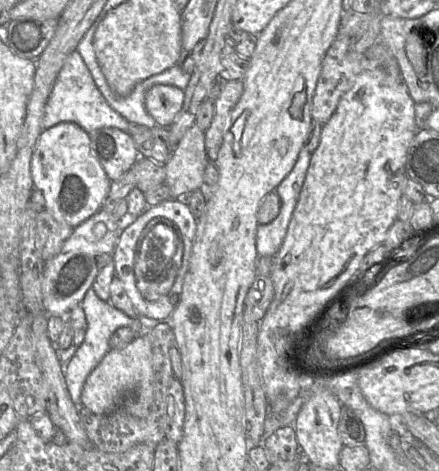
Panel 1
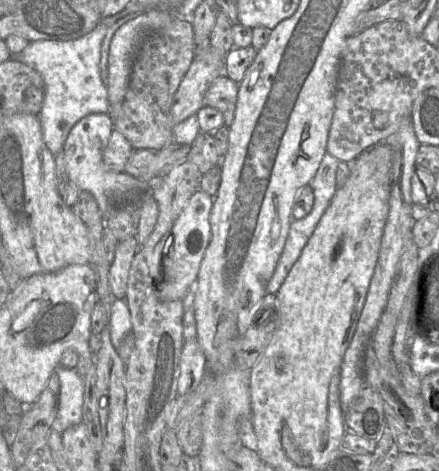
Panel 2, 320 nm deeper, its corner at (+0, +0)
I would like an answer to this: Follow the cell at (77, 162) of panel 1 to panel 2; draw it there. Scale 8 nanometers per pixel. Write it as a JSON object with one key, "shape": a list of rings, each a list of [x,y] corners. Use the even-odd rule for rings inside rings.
{"shape":[[[89,114],[73,126],[62,149],[69,181],[80,190],[88,191],[94,196],[104,217],[131,203],[138,195],[151,195],[150,183],[143,182],[126,172],[114,172],[105,168],[102,153],[113,130],[113,121],[109,114]]]}

